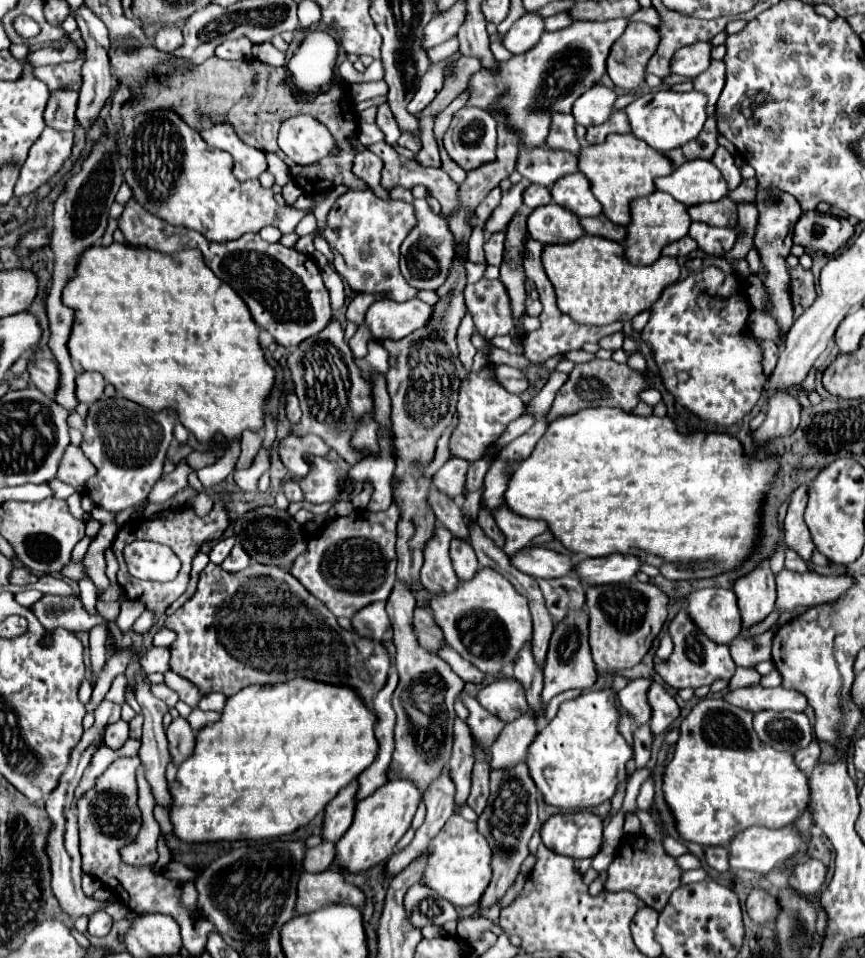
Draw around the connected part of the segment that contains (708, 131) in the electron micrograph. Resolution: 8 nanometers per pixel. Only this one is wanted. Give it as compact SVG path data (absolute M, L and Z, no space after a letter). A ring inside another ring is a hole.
M715 117L707 119L705 131L699 133L695 141L689 141L687 145L679 149L671 149L665 155L673 161L673 167L683 165L683 161L693 161L693 159L711 159L717 149L717 123Z

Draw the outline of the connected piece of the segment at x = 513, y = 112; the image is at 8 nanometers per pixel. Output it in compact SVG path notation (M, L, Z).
M627 19L613 21L573 21L569 27L543 33L539 43L523 55L513 55L509 61L497 61L495 69L481 67L467 83L469 107L479 107L505 115L505 127L517 133L527 149L545 143L551 131L551 117L555 113L571 113L579 95L591 89L605 73L607 53L627 27Z

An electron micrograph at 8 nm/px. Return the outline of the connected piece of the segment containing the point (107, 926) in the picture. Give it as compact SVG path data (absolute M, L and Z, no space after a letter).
M97 911L89 917L89 935L93 937L105 937L111 931L111 917L105 911Z

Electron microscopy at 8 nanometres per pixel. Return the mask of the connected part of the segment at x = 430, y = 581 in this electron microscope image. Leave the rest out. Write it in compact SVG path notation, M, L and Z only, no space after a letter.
M439 527L433 537L425 545L425 563L421 569L421 583L427 585L429 593L441 593L441 591L453 591L457 587L457 575L451 567L449 559L449 541L451 533L447 529Z

